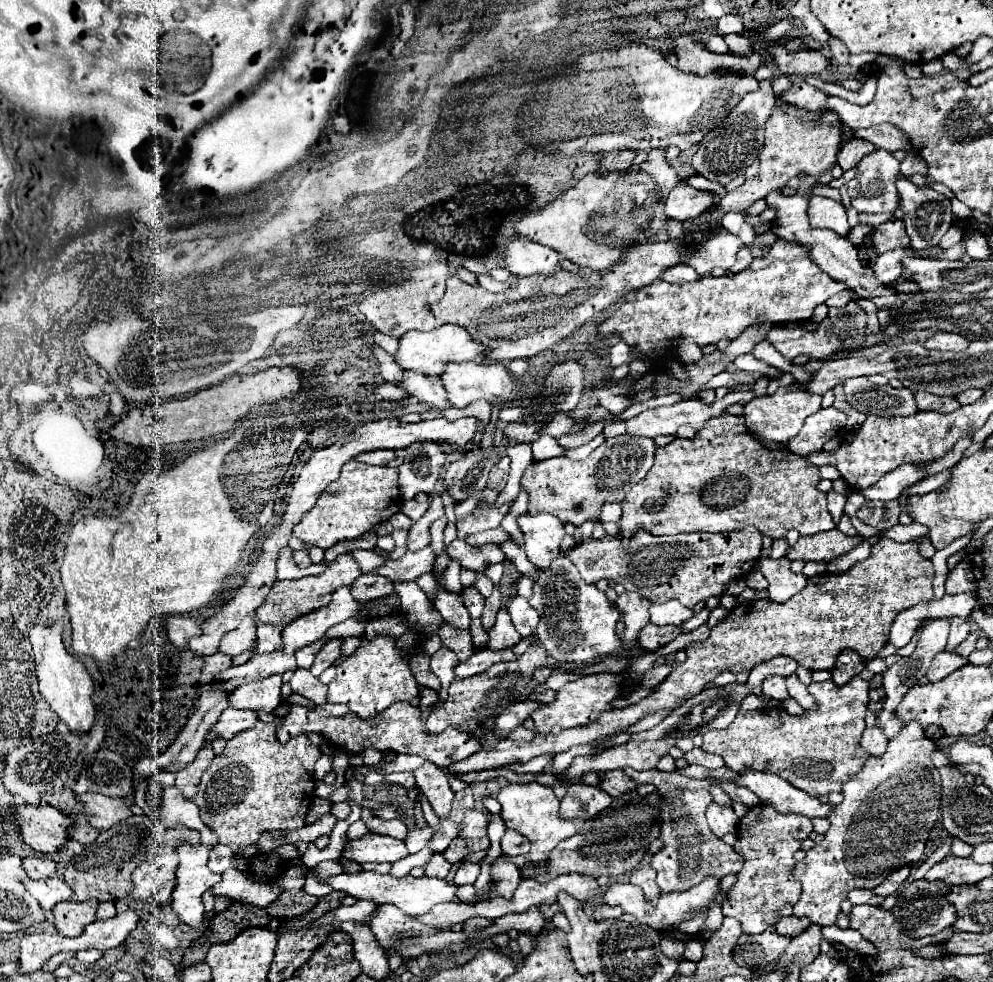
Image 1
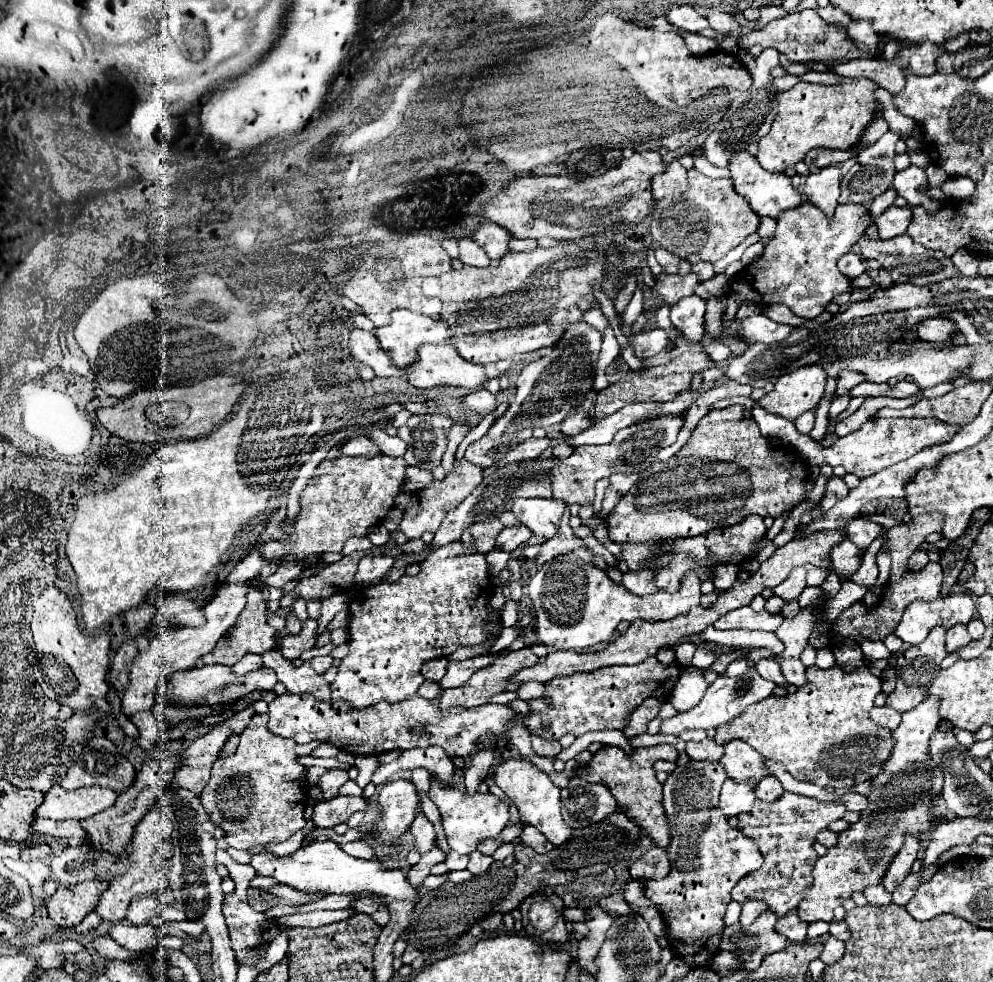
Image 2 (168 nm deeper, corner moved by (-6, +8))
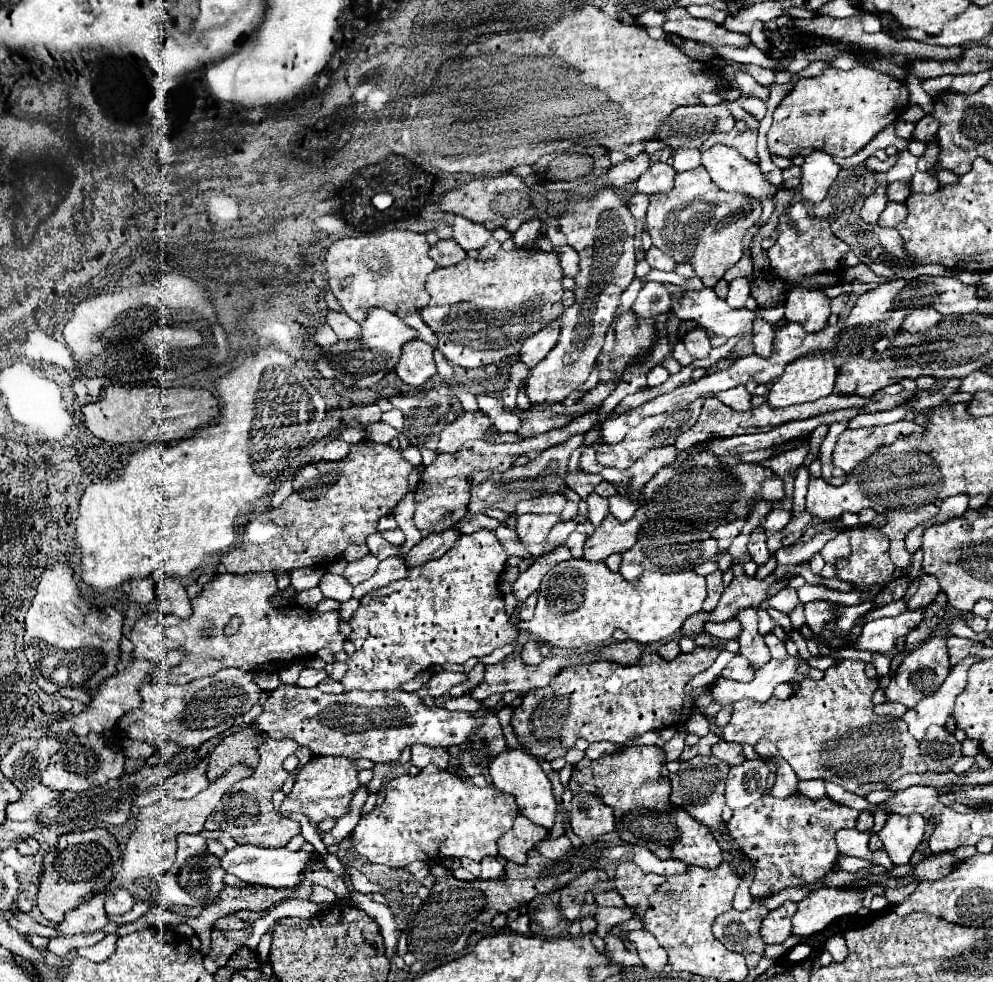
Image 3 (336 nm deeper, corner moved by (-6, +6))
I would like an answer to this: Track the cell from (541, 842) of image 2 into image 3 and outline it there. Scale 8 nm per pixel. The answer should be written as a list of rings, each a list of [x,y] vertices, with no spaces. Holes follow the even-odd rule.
[[[563,835],[563,837],[555,839],[555,841],[551,841],[551,839],[541,841],[541,845],[537,845],[537,849],[539,849],[539,853],[541,853],[543,857],[547,857],[547,859],[561,859],[561,857],[567,855],[569,851],[573,851],[573,845],[571,845],[569,837]]]

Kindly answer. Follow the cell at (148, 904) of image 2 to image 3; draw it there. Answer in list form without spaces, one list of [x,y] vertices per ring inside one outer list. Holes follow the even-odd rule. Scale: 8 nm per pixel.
[[[115,889],[113,895],[105,899],[105,911],[109,911],[109,915],[123,915],[133,905],[135,905],[135,899],[125,889]]]

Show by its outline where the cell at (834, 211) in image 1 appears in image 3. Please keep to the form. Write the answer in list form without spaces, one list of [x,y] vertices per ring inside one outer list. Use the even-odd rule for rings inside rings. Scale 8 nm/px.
[[[821,149],[811,151],[801,165],[801,193],[809,203],[821,203],[825,199],[831,183],[835,181],[841,167],[833,161],[833,157]]]

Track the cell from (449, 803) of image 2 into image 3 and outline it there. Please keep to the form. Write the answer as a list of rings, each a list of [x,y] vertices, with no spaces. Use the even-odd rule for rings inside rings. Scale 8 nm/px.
[[[435,765],[421,769],[419,775],[397,775],[385,787],[385,801],[377,805],[367,817],[359,821],[353,831],[353,849],[369,859],[371,863],[381,863],[387,867],[407,867],[413,861],[433,863],[439,857],[469,857],[481,861],[483,857],[497,857],[497,841],[511,827],[519,815],[513,795],[501,793],[497,787],[477,787],[473,783],[461,781],[455,773],[443,771]]]

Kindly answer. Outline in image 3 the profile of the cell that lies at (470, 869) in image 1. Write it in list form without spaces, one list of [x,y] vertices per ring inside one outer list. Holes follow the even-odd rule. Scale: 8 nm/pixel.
[[[485,857],[481,861],[481,879],[503,879],[505,865],[499,863],[495,857]]]

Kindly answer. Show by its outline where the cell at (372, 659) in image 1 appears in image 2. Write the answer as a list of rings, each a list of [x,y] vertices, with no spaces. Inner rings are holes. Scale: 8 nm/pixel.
[[[455,541],[455,543],[449,543],[445,547],[439,547],[435,551],[429,553],[429,557],[425,561],[421,561],[421,573],[415,575],[415,577],[409,577],[409,575],[403,575],[399,581],[395,583],[377,583],[377,585],[371,585],[371,587],[361,587],[357,589],[357,593],[353,593],[351,597],[351,605],[349,605],[349,613],[351,613],[351,625],[349,625],[349,655],[339,663],[339,673],[335,677],[335,681],[331,683],[331,701],[333,703],[339,703],[339,701],[345,701],[349,703],[351,707],[355,709],[365,709],[365,707],[371,707],[379,701],[387,701],[387,703],[399,703],[411,695],[417,693],[419,685],[423,683],[423,677],[421,677],[421,665],[429,659],[435,659],[435,657],[449,657],[451,653],[455,653],[459,647],[463,645],[475,645],[475,643],[481,643],[487,639],[487,635],[491,633],[499,633],[499,625],[485,625],[483,619],[487,617],[487,611],[485,607],[489,605],[489,593],[491,593],[493,585],[491,585],[491,579],[487,575],[487,563],[485,563],[485,557],[475,553],[473,549],[465,549],[461,545],[461,541]]]

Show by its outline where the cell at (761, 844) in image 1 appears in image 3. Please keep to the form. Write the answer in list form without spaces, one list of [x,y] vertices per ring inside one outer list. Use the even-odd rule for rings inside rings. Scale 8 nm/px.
[[[801,793],[785,799],[771,795],[761,797],[753,805],[733,811],[733,817],[727,821],[727,829],[737,841],[737,847],[755,867],[751,895],[775,895],[785,887],[805,887],[827,875],[839,855],[835,833],[841,829],[853,829],[857,817],[857,809],[835,803],[829,797],[811,801]]]

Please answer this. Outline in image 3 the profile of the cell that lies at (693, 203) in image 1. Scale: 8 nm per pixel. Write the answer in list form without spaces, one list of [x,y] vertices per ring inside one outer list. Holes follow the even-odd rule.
[[[653,163],[637,181],[635,187],[641,193],[653,195],[653,193],[669,193],[669,189],[673,187],[673,177],[675,177],[675,169],[667,163]]]

